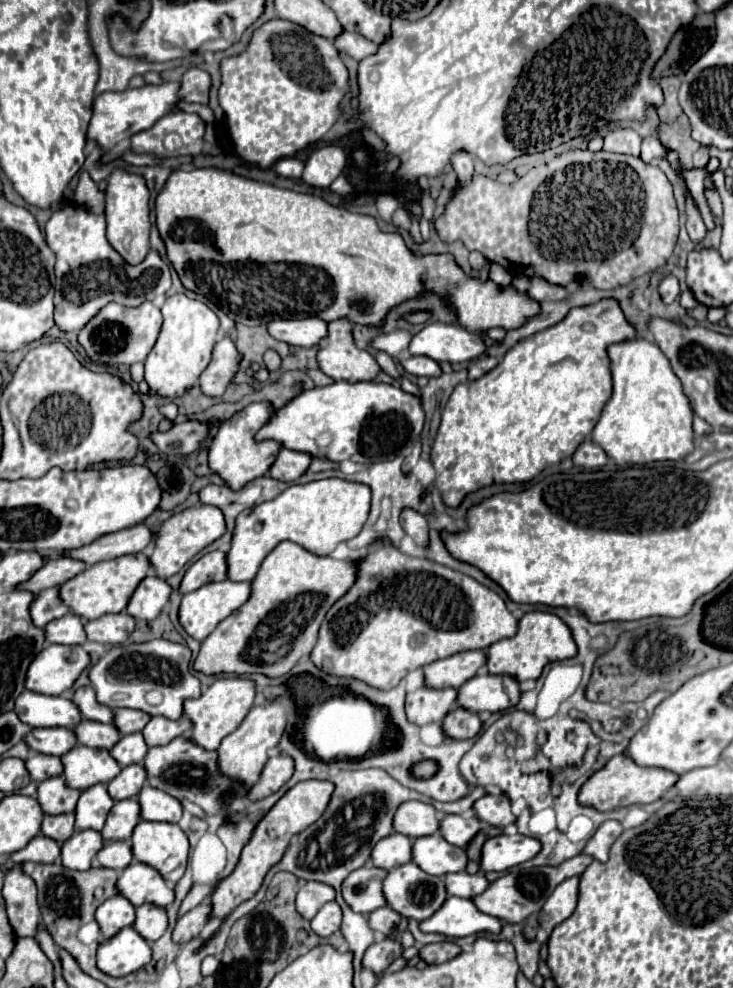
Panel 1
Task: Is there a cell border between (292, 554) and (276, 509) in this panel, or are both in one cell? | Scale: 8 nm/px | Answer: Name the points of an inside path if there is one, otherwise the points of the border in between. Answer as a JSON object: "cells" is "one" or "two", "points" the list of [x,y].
{"cells":"two","points":[[252,582],[258,574],[264,559],[284,541],[293,541],[304,547],[304,549],[311,551],[314,555],[334,555]]}

